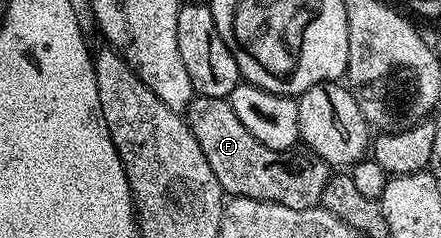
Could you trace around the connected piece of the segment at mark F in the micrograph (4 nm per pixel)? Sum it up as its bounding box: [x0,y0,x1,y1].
[185,95,333,210]

